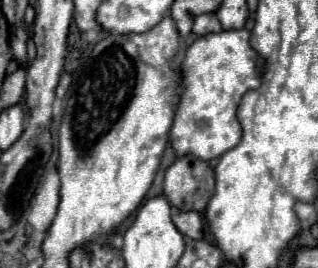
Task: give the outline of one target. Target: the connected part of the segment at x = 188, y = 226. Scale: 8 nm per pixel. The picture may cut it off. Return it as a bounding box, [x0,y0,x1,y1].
[172,207,204,239]

